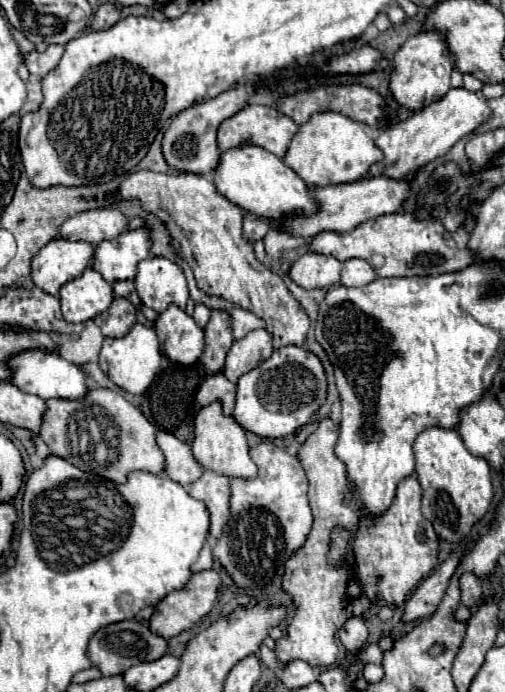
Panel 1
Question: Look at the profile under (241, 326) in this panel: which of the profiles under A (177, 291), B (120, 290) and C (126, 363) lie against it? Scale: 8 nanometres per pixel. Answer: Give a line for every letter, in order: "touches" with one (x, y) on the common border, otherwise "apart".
A: apart
B: apart
C: apart

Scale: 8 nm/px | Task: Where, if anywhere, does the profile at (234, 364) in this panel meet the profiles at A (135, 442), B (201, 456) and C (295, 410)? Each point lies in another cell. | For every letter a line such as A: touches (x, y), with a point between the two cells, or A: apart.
A: apart
B: apart
C: touches (255, 366)

